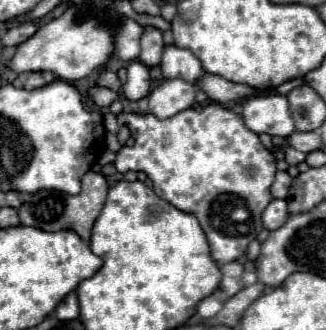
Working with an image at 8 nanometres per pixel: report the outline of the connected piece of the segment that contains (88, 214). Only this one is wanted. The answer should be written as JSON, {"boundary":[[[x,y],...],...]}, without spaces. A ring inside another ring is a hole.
{"boundary":[[[89,171],[83,175],[83,189],[79,195],[67,195],[67,193],[59,193],[59,191],[39,191],[33,193],[31,199],[27,203],[21,205],[19,209],[19,219],[21,225],[27,227],[37,227],[43,231],[61,231],[61,229],[71,229],[75,231],[83,241],[89,241],[91,237],[91,229],[95,219],[99,217],[105,197],[107,197],[107,179],[101,173]]]}

